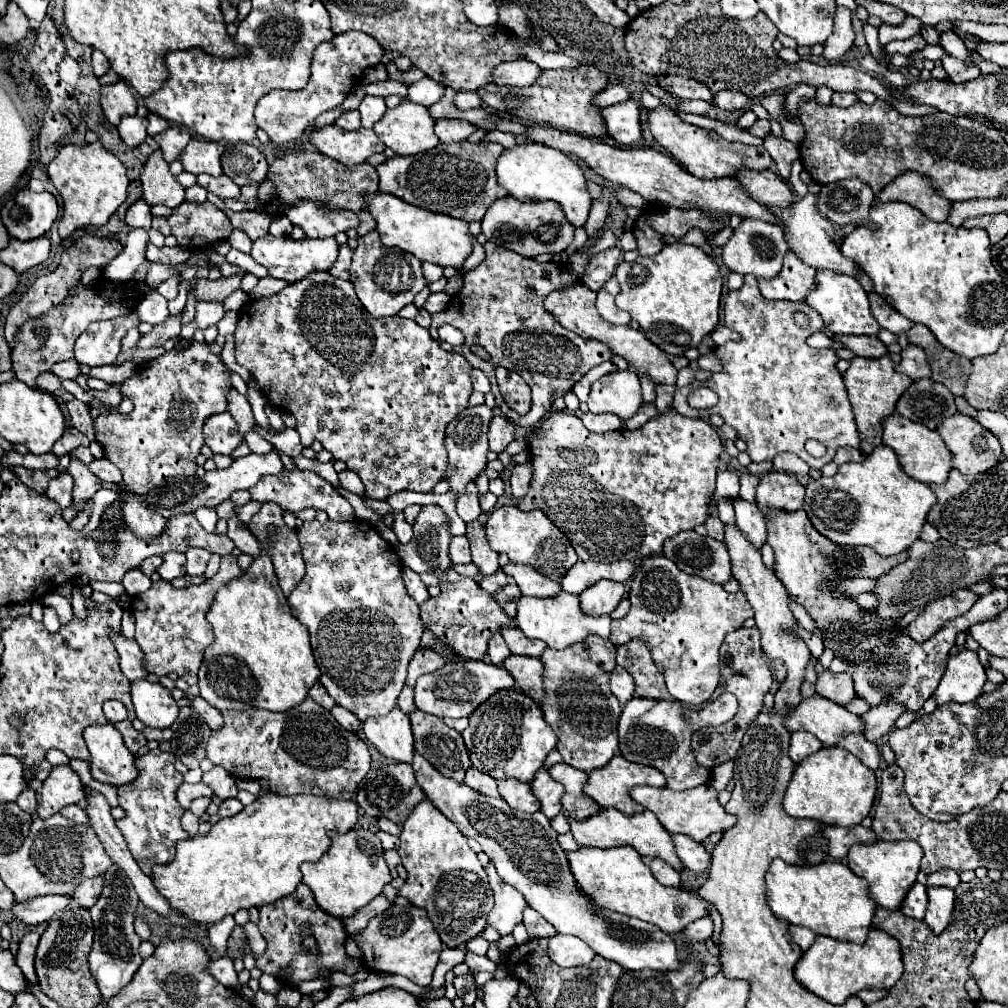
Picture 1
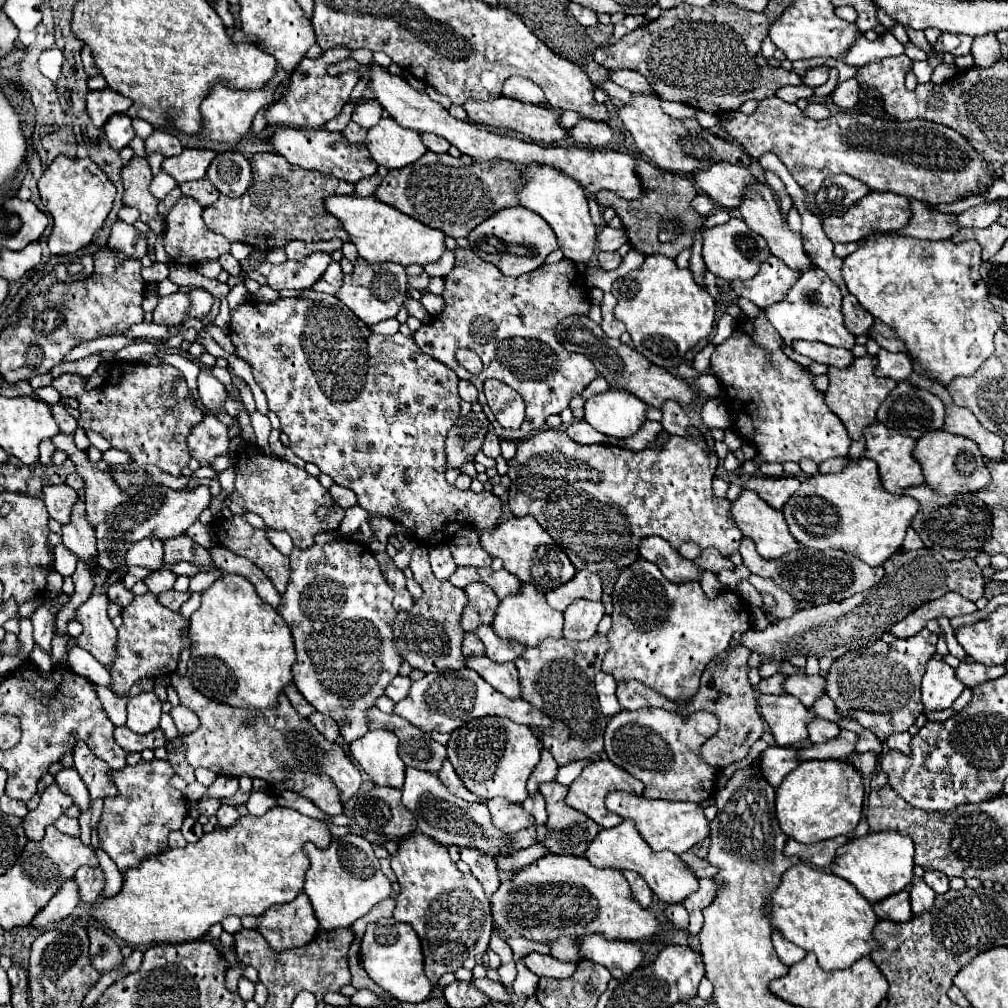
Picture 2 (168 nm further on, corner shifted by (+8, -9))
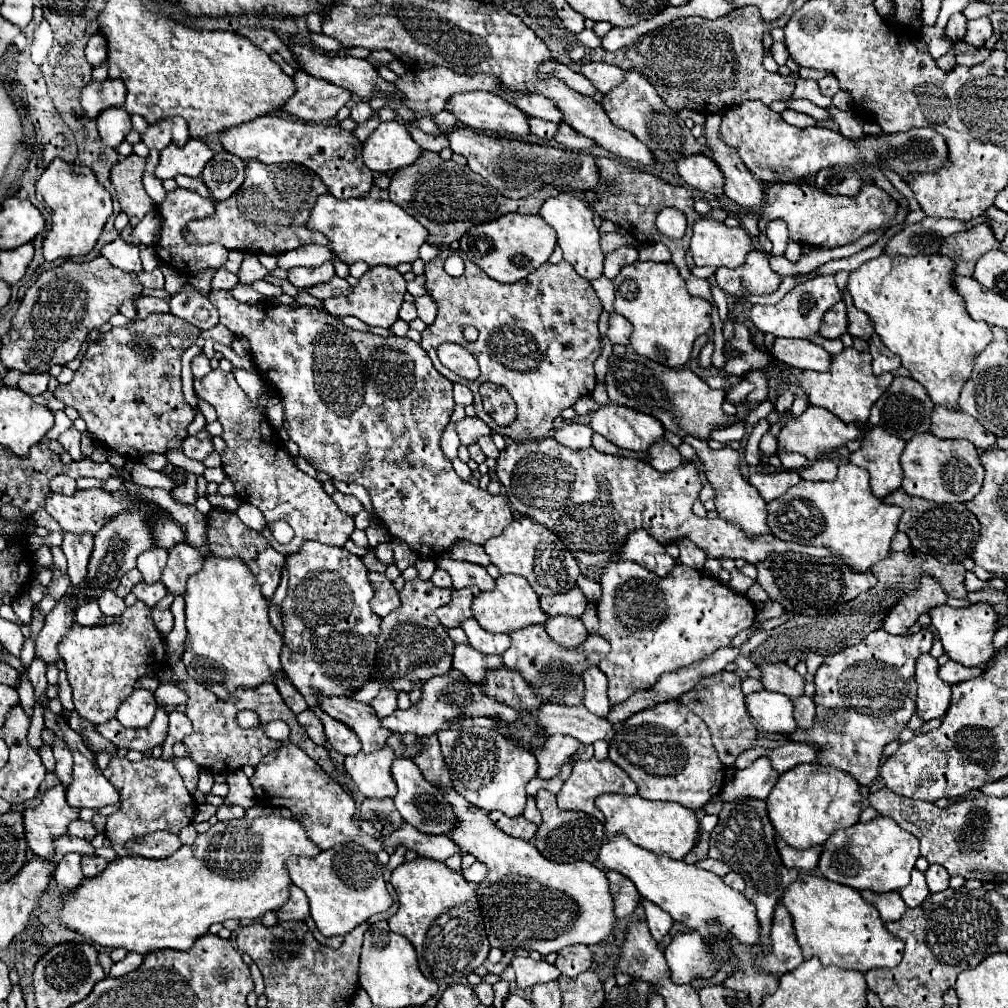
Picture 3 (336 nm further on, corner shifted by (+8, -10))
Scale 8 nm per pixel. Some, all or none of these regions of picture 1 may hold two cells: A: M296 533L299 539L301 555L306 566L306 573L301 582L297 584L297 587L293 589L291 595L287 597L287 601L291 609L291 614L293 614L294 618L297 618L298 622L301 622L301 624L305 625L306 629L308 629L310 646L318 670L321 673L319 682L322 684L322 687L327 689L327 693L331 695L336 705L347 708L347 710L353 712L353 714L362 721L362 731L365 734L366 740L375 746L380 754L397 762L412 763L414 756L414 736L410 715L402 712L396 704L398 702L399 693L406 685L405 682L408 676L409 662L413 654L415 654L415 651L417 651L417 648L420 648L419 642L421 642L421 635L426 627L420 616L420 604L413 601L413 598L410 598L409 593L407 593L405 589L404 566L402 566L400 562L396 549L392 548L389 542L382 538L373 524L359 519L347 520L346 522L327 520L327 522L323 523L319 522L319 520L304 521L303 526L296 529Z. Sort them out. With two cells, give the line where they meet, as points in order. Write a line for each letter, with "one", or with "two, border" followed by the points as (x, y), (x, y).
A: two, border (395, 704), (383, 715), (367, 717), (362, 721)

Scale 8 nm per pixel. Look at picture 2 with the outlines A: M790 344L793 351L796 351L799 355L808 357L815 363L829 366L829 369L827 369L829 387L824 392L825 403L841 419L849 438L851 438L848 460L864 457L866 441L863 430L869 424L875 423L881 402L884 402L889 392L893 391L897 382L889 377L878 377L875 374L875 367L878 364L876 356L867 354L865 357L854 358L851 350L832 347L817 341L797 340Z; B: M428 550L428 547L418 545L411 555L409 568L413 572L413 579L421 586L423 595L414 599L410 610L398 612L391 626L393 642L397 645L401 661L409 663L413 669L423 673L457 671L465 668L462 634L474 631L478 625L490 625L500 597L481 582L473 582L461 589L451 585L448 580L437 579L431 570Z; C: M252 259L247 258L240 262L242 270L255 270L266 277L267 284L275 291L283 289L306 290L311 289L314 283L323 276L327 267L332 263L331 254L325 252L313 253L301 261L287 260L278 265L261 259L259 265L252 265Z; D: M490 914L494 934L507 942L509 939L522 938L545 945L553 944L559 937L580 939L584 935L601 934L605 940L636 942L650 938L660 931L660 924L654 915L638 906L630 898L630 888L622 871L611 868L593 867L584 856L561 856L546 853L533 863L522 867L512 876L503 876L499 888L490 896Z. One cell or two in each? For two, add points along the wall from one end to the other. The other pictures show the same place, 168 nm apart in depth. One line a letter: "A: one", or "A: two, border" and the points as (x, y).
A: two, border (854, 358), (843, 368), (829, 366)
B: two, border (464, 589), (465, 604), (459, 619), (463, 632)
C: one
D: one

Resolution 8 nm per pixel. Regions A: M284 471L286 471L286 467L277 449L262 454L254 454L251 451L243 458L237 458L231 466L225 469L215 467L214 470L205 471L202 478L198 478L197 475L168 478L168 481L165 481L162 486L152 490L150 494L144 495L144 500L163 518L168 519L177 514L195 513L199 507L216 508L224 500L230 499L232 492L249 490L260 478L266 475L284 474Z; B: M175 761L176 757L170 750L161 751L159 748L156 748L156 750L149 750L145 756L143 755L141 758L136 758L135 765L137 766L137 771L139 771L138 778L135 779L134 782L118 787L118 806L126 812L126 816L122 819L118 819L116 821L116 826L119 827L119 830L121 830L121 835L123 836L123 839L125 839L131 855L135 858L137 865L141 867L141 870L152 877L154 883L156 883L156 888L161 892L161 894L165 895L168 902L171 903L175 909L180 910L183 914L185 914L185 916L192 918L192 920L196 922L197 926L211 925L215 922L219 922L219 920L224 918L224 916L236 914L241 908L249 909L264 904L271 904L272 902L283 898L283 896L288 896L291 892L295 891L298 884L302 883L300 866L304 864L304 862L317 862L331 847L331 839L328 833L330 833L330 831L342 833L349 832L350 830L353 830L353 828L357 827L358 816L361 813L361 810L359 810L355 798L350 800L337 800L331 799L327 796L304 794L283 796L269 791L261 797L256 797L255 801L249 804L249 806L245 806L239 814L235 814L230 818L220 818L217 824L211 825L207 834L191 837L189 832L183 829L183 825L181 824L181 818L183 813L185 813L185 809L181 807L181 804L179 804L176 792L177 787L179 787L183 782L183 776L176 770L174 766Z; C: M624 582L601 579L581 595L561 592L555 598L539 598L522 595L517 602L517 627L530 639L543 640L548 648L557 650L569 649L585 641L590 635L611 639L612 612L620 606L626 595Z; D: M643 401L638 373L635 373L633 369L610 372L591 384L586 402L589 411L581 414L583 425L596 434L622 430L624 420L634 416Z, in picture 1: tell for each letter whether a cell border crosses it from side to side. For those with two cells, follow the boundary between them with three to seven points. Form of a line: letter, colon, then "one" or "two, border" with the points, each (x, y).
A: one
B: two, border (192, 837), (180, 839), (175, 844), (172, 860), (156, 864), (151, 869), (151, 875)
C: two, border (579, 595), (580, 607), (586, 613), (590, 615), (609, 615)
D: two, border (588, 412), (615, 413), (623, 421)

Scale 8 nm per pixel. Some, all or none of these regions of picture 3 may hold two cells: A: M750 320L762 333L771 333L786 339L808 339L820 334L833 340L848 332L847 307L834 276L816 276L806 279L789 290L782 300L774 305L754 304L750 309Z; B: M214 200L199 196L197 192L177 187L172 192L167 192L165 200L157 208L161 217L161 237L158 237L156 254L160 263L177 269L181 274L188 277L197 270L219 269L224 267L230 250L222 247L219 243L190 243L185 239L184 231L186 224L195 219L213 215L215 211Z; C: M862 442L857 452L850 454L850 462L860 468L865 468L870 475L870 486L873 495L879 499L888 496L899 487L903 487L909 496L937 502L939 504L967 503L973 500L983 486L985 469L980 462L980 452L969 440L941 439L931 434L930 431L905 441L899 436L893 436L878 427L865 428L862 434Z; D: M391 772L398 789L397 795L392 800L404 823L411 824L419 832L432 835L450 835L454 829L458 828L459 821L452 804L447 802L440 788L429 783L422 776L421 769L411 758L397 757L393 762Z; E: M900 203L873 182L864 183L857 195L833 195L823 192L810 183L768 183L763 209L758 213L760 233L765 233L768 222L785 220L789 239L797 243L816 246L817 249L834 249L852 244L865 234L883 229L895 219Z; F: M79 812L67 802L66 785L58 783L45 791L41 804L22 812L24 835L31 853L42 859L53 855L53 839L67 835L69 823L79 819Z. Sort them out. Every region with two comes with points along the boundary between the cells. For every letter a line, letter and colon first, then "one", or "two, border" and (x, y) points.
A: two, border (841, 299), (822, 317), (820, 333)
B: one
C: two, border (906, 441), (902, 454), (899, 457), (899, 463), (903, 472), (902, 486)
D: one
E: one
F: one

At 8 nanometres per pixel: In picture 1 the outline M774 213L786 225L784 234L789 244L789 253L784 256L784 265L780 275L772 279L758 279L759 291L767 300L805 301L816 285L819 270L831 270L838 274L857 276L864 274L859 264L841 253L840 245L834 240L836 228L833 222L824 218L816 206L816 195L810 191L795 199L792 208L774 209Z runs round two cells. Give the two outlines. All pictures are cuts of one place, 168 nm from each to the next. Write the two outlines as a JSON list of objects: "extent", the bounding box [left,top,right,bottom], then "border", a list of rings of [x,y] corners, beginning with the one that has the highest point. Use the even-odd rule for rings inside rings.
[{"extent":[774,191,864,276],"border":[[[810,191],[805,196],[795,199],[792,208],[786,210],[774,209],[774,213],[786,225],[784,234],[789,244],[789,249],[793,253],[797,253],[799,258],[809,266],[813,266],[816,270],[831,270],[838,274],[847,276],[857,276],[864,274],[859,264],[856,264],[852,258],[846,258],[841,253],[840,245],[834,240],[836,228],[833,222],[824,218],[818,211],[816,206],[816,195]]]},{"extent":[758,253,816,301],"border":[[[797,253],[784,256],[780,275],[772,279],[758,279],[759,291],[767,300],[805,301],[816,285],[816,268],[809,266]]]}]

